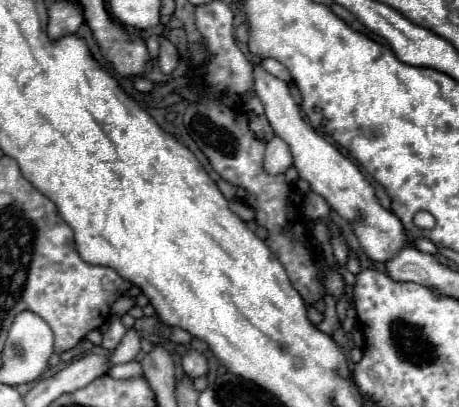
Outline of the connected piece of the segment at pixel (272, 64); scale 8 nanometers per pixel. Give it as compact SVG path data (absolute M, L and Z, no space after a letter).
M263 59L261 62L262 67L268 71L268 73L272 73L274 77L278 77L278 79L282 79L282 81L286 81L286 83L290 83L290 75L288 75L288 71L286 71L286 67L280 63L280 61L276 61L276 59Z

